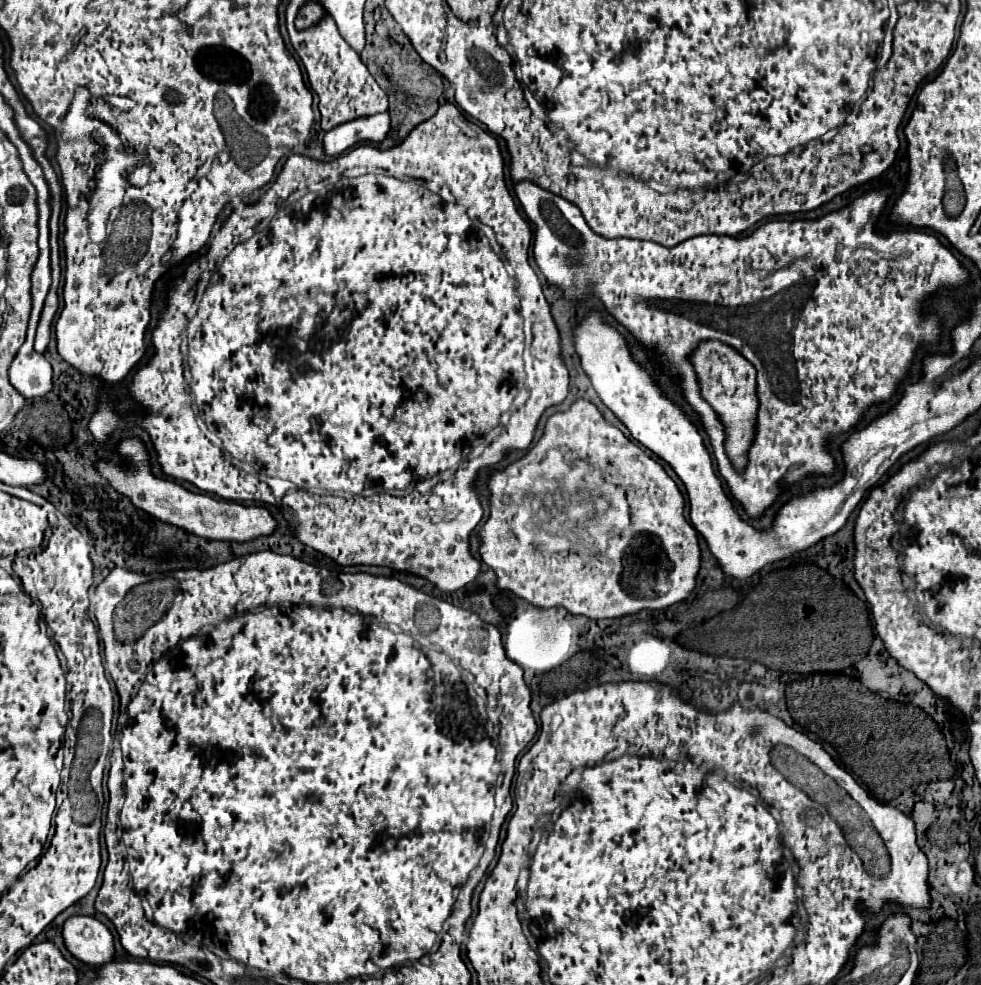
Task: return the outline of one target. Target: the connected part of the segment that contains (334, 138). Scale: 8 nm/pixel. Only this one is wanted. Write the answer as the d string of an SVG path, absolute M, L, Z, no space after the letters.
M388 112L372 114L372 118L356 118L352 122L344 122L340 126L332 128L330 132L326 132L324 150L328 156L336 156L364 140L380 142L380 140L384 140L388 130L390 130Z

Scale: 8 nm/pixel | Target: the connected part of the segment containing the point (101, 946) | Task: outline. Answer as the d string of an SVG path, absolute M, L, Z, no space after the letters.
M74 916L64 924L64 944L68 952L92 966L114 962L114 938L110 930L90 916Z

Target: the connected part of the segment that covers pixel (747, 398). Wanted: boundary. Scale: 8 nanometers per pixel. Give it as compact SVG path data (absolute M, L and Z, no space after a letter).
M716 340L700 342L700 346L696 346L696 350L690 354L690 362L696 370L702 398L714 408L720 422L724 424L726 454L736 470L744 470L744 466L748 464L748 446L752 446L752 438L756 432L756 368L742 354L736 354L736 350Z

